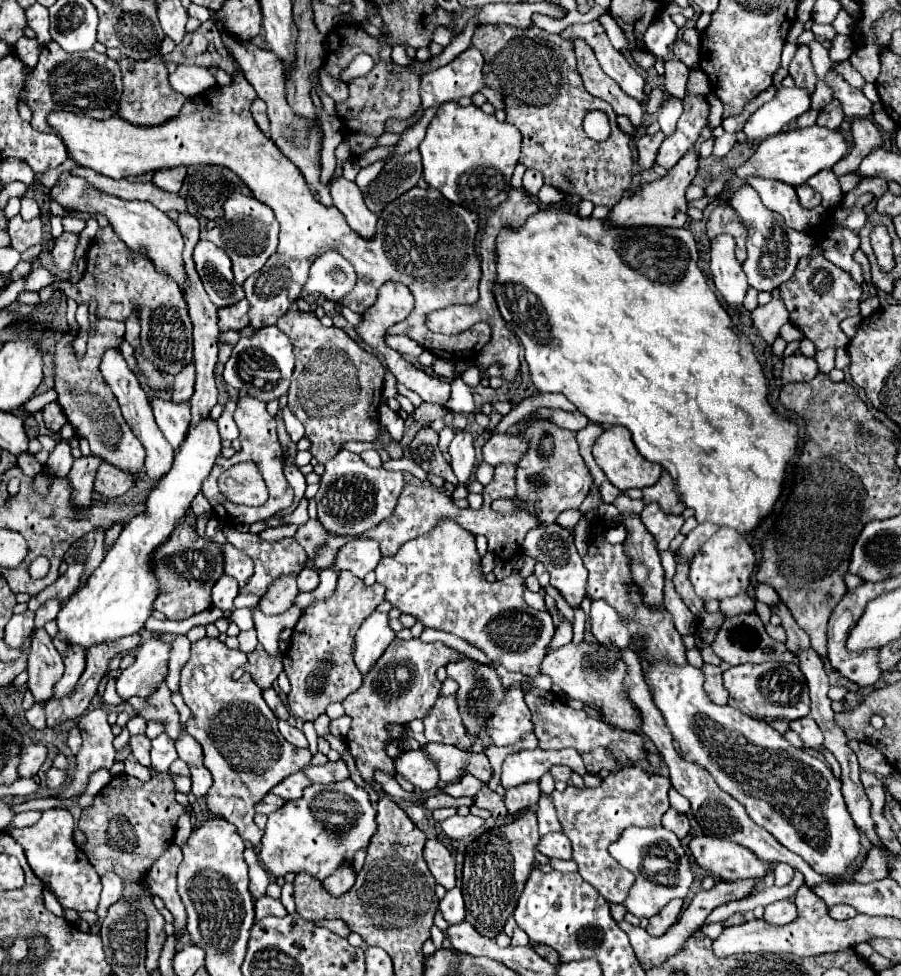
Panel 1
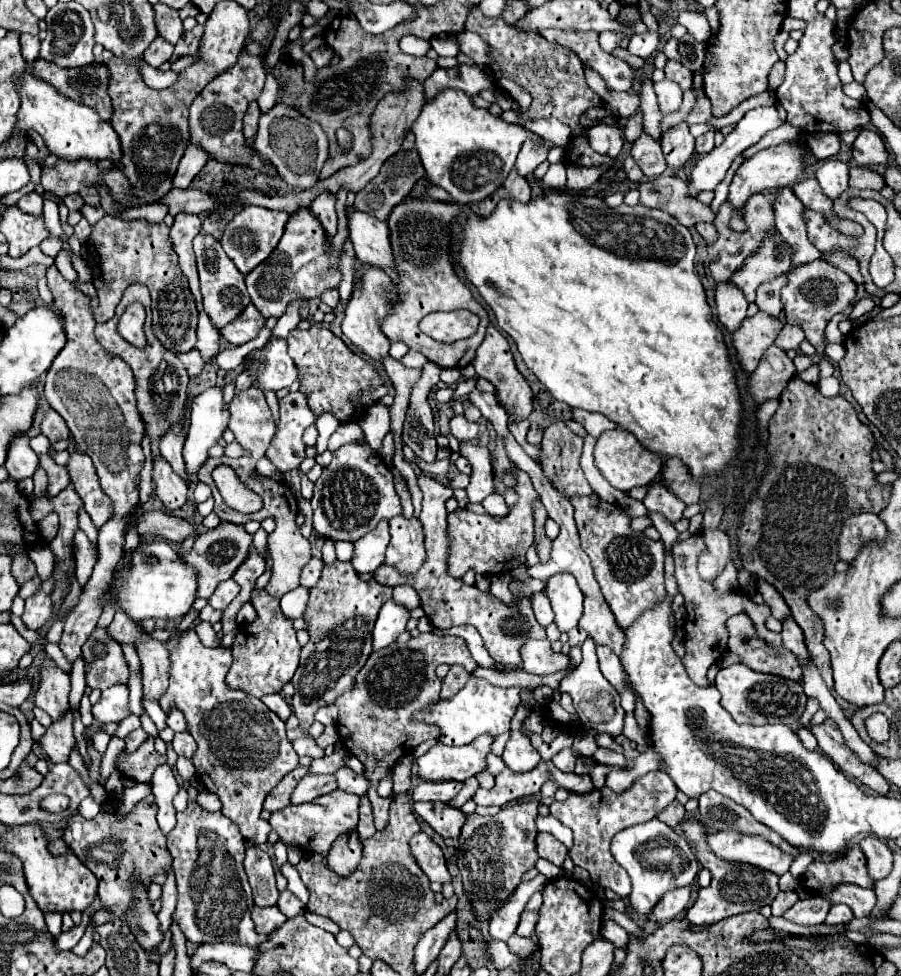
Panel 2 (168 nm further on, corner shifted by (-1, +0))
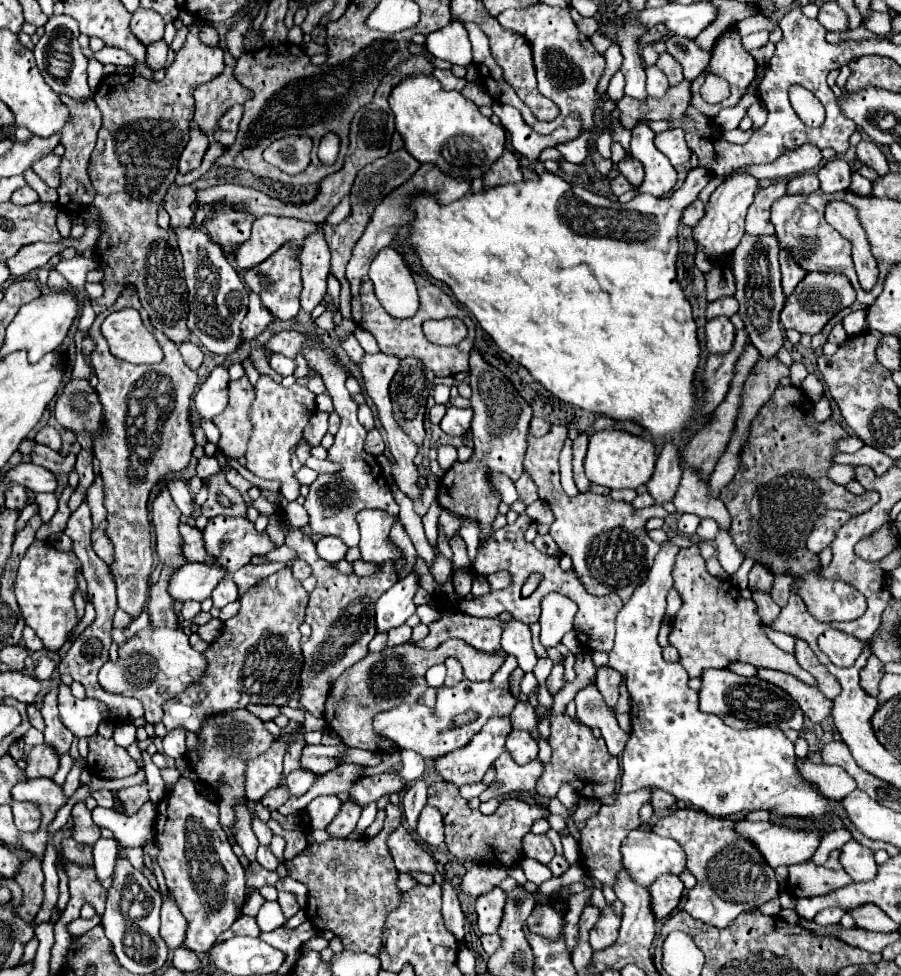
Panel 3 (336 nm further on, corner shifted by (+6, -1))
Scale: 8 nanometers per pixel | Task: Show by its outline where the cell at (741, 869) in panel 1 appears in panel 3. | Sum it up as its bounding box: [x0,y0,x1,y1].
[734,820,820,868]

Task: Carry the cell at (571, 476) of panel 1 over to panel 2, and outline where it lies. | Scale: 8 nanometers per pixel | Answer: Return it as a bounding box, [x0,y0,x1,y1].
[539,421,593,497]

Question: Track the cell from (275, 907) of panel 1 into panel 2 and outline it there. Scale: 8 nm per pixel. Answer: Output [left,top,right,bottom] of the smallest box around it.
[251,907,285,933]

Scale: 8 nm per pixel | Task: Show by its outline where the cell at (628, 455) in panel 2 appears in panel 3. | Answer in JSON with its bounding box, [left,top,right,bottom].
[584,430,656,490]

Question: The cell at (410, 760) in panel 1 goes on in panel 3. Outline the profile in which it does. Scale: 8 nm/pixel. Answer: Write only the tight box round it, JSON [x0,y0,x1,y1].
[432,718,512,786]

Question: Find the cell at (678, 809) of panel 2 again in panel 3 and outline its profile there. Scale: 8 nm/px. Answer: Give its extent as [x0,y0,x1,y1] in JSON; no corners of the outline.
[652,790,676,814]

